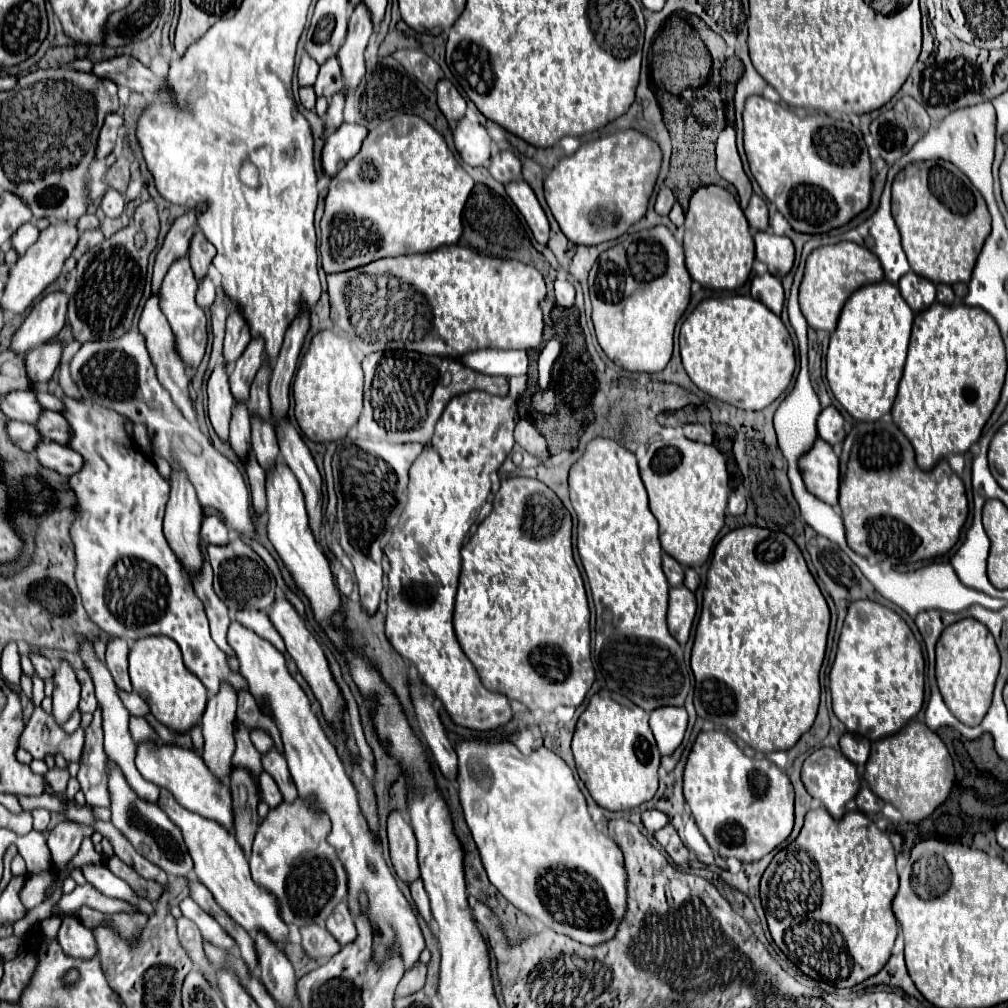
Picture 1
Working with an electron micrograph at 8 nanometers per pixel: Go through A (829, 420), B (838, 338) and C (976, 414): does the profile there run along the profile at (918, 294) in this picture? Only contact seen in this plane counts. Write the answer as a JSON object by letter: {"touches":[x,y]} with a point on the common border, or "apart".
{"A":"apart","B":{"touches":[905,300]},"C":{"touches":[926,308]}}

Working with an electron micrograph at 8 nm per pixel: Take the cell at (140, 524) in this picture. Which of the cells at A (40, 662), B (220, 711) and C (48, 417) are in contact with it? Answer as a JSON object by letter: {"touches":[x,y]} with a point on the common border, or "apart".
{"A":"apart","B":{"touches":[220,685]},"C":{"touches":[68,426]}}

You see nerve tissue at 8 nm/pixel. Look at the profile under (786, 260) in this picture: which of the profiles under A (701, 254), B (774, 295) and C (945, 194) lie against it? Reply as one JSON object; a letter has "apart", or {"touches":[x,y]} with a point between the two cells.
{"A":{"touches":[754,246]},"B":{"touches":[774,275]},"C":"apart"}

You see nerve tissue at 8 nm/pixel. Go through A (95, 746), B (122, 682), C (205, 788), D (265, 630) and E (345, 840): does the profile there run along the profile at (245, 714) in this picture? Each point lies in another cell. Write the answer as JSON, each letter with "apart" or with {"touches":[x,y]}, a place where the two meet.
{"A":"apart","B":"apart","C":"apart","D":"apart","E":{"touches":[270,718]}}

